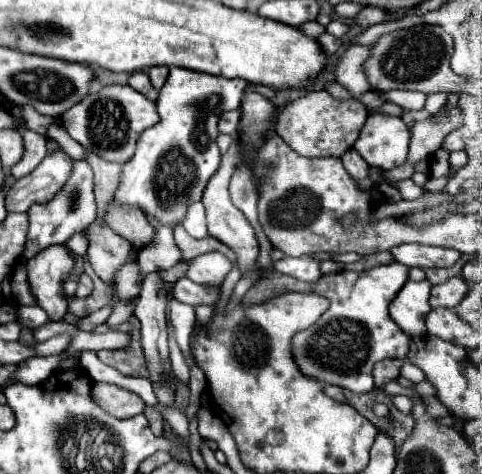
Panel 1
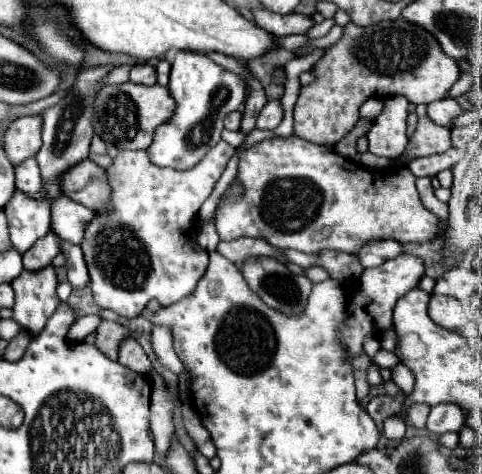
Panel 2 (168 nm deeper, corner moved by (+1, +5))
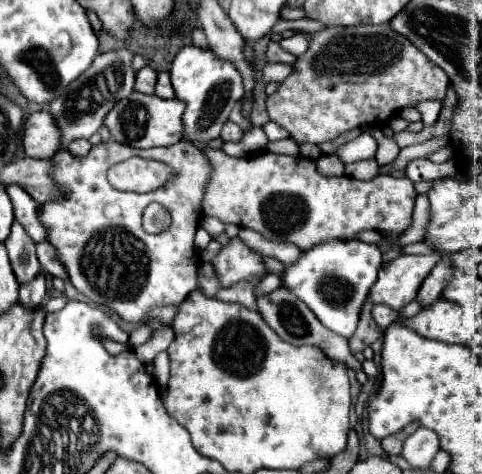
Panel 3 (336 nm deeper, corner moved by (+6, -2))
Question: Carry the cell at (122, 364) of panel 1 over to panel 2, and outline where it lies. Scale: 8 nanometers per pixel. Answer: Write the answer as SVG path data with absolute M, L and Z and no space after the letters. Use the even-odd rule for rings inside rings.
M103 319L97 328L95 344L101 348L101 352L105 352L105 356L109 356L111 360L117 360L121 337L129 336L131 336L131 332L123 325Z

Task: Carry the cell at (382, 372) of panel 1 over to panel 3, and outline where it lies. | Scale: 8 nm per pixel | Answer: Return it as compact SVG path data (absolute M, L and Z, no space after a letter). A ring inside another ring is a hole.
M374 305L374 309L372 309L372 317L374 317L374 321L376 321L376 325L384 331L390 323L394 323L400 315L396 313L396 311L392 311L390 307L386 307L386 305Z

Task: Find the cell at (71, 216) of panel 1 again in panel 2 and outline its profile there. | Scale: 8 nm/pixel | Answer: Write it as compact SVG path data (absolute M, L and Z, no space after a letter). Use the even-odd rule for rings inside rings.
M49 232L49 236L45 236L45 240L41 240L41 244L37 244L37 248L31 248L29 252L25 252L23 268L29 272L37 272L37 270L51 266L53 258L61 250L59 244L61 244L59 236L53 236L53 232Z

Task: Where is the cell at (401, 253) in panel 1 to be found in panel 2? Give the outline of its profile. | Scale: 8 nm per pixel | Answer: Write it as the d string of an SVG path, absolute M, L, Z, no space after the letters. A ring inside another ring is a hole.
M371 240L369 244L361 246L355 256L359 258L363 268L375 268L399 254L403 254L403 246L397 240Z

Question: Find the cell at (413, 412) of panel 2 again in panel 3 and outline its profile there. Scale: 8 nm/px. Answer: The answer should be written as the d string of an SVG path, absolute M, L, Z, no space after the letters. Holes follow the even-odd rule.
M410 423L408 427L404 427L400 433L396 435L388 435L382 439L382 449L388 453L388 455L400 455L402 453L402 445L404 445L404 439L414 433L420 425L418 423Z

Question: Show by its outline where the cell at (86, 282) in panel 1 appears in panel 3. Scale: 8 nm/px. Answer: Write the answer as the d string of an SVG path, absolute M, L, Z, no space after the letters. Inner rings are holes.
M48 241L36 245L38 261L42 263L42 269L54 277L60 277L62 281L68 281L68 273L64 271L64 265L60 263L60 257L56 255L56 247L52 247Z

